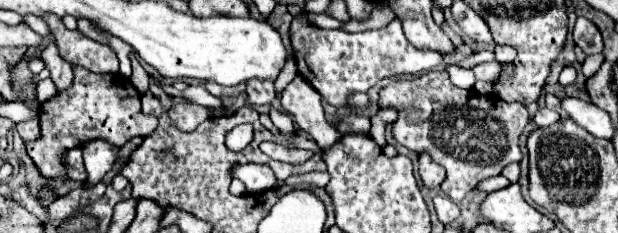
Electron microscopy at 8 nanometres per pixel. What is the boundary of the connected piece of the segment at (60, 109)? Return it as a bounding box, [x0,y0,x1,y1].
[26,66,158,178]

